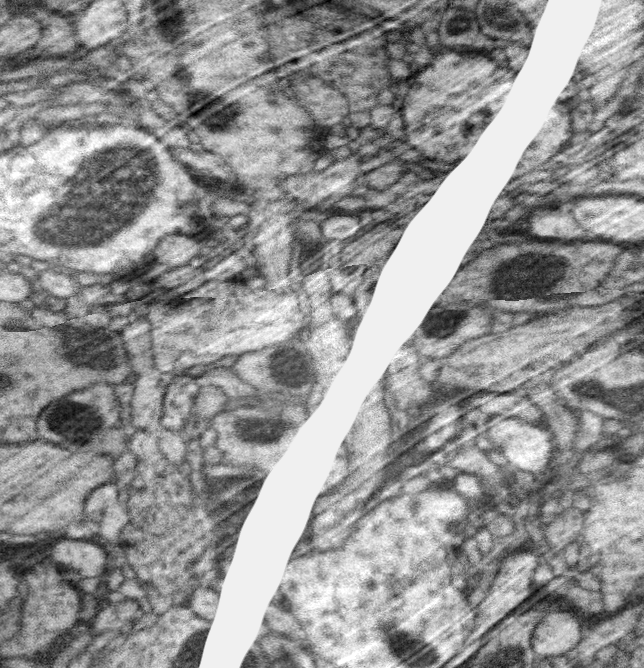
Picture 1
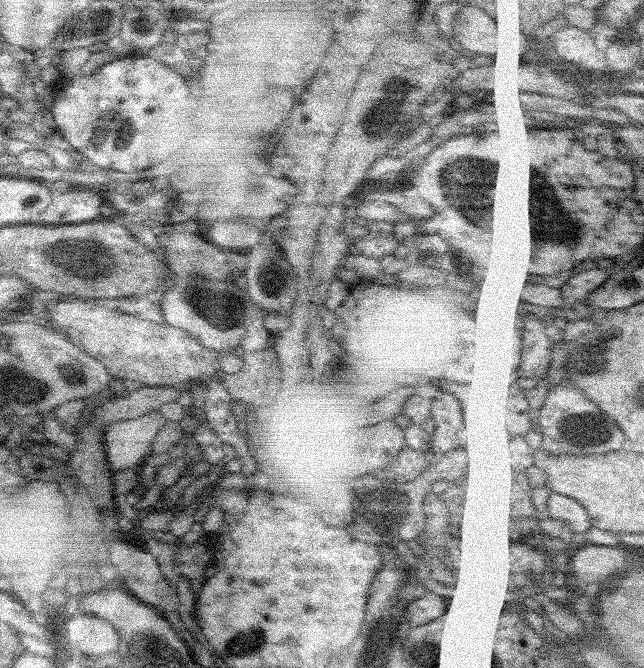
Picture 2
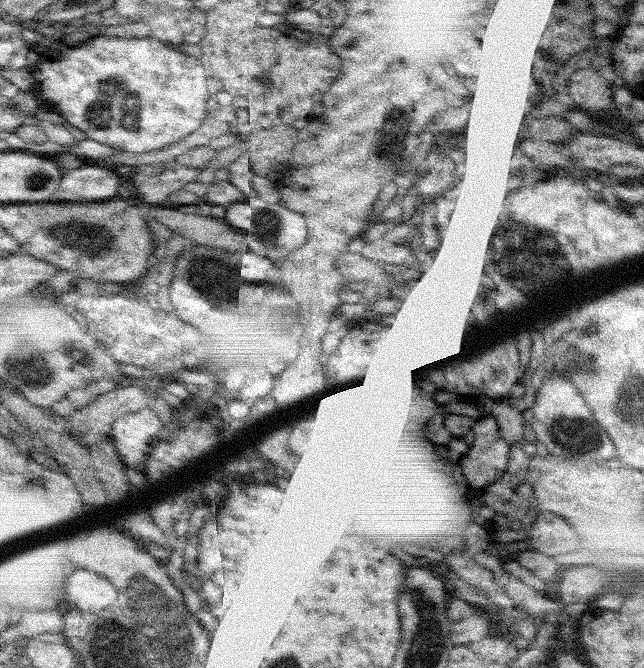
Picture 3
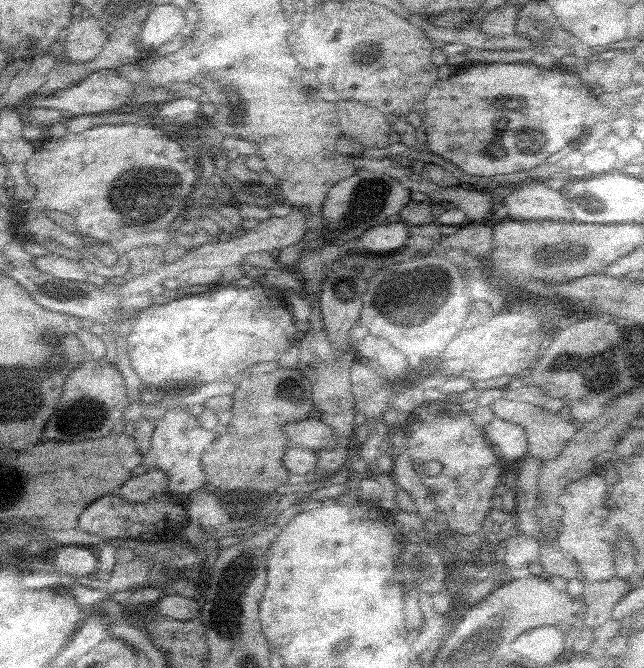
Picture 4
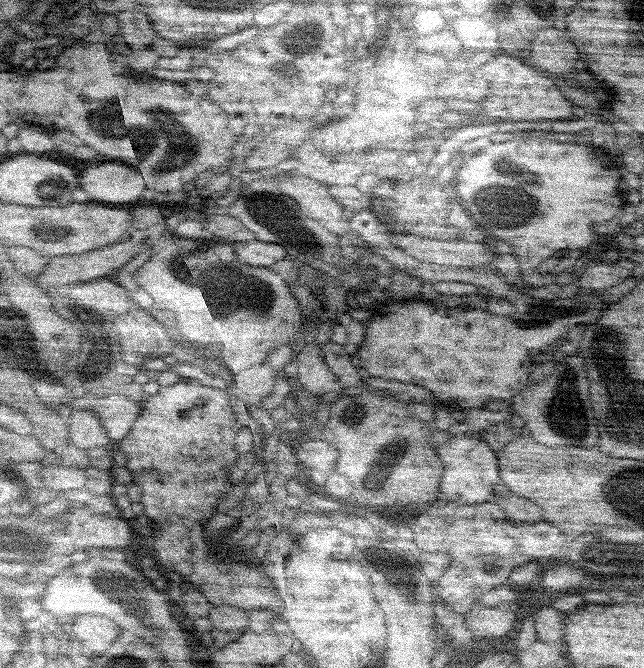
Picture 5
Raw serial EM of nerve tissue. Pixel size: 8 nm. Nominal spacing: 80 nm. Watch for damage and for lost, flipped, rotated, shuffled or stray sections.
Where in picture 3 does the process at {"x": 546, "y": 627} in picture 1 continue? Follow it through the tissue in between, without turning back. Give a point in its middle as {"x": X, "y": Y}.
{"x": 87, "y": 592}

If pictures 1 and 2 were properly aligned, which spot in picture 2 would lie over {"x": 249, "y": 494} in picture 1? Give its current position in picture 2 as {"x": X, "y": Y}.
{"x": 372, "y": 507}

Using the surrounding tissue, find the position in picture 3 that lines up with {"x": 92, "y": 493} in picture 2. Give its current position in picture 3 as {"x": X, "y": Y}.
{"x": 109, "y": 491}

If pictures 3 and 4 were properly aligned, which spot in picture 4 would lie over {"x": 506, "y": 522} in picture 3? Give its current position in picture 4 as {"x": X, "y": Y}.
{"x": 152, "y": 502}

